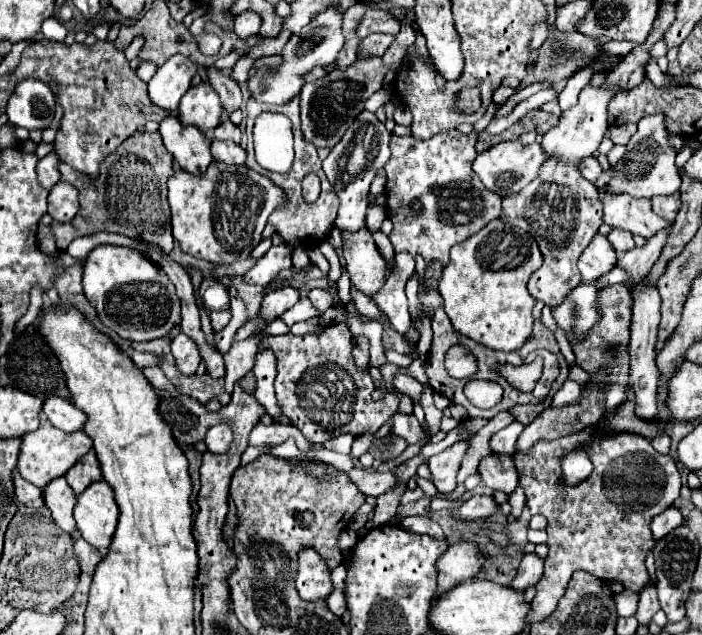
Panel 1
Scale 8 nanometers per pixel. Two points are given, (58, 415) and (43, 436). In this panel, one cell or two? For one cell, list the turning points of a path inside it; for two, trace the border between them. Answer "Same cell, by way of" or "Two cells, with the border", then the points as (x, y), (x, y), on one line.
Two cells, with the border (42, 411), (47, 415), (49, 422), (53, 424), (55, 428), (58, 428), (63, 432), (67, 432), (67, 434), (77, 432), (77, 430), (83, 429)

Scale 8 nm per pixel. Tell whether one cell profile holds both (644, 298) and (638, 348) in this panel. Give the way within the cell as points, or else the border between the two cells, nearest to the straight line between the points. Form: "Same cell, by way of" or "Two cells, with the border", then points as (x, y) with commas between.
Same cell, by way of (642, 350)

